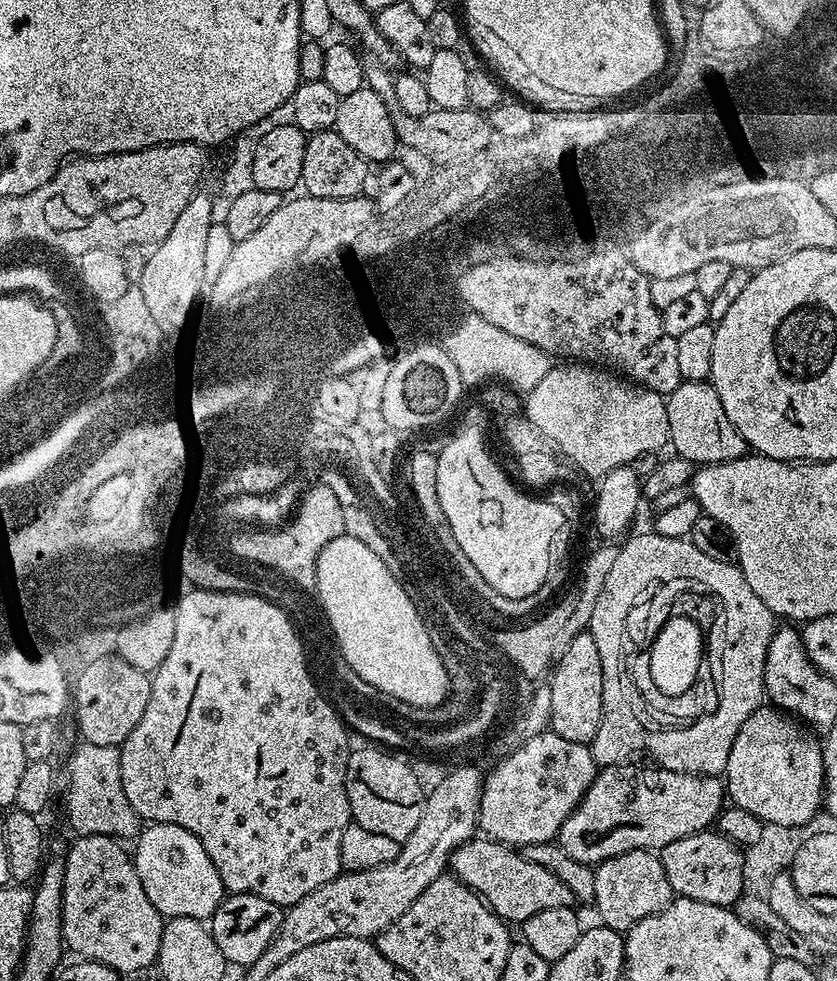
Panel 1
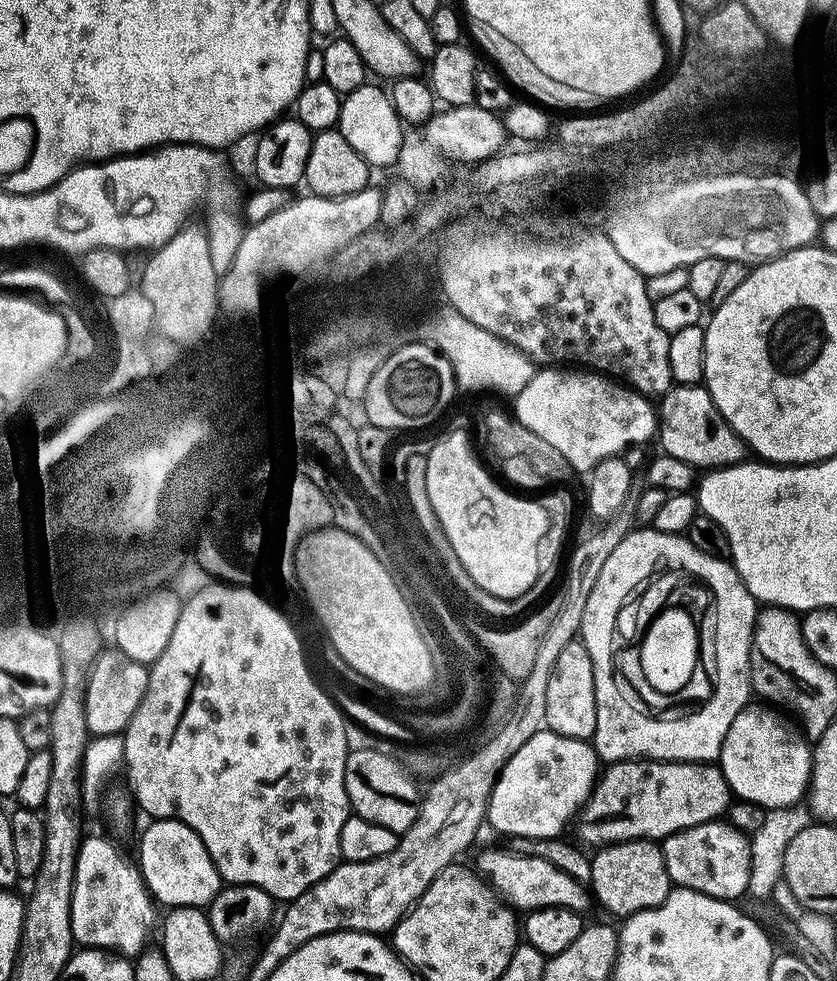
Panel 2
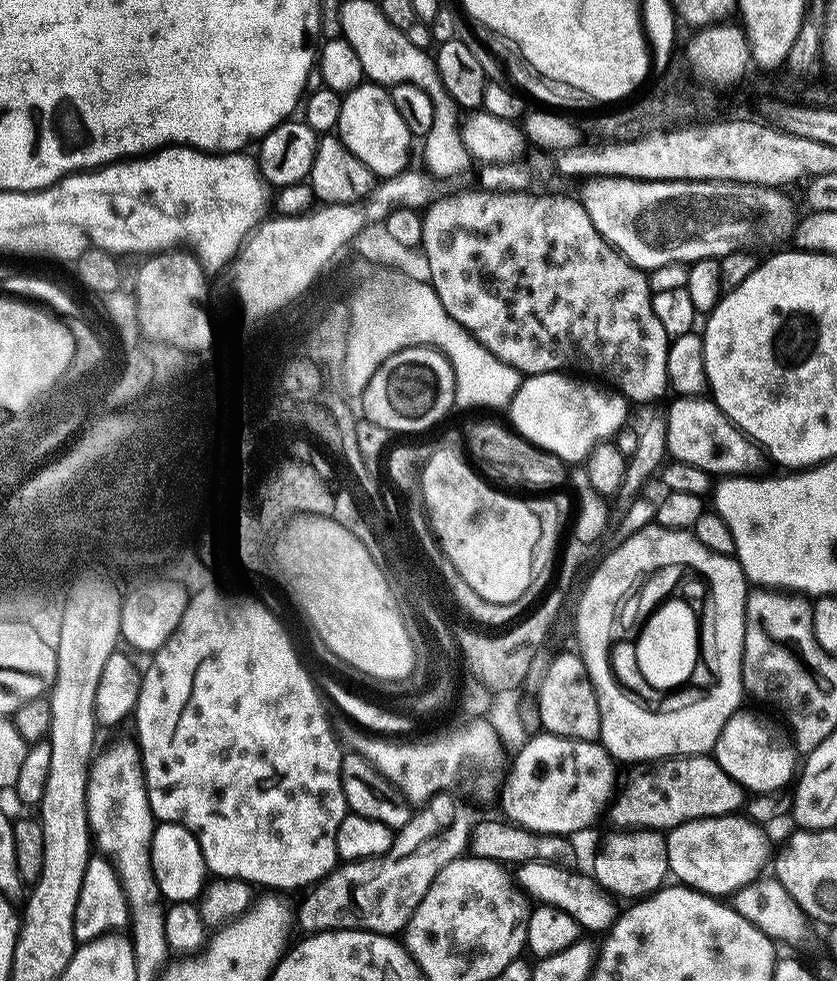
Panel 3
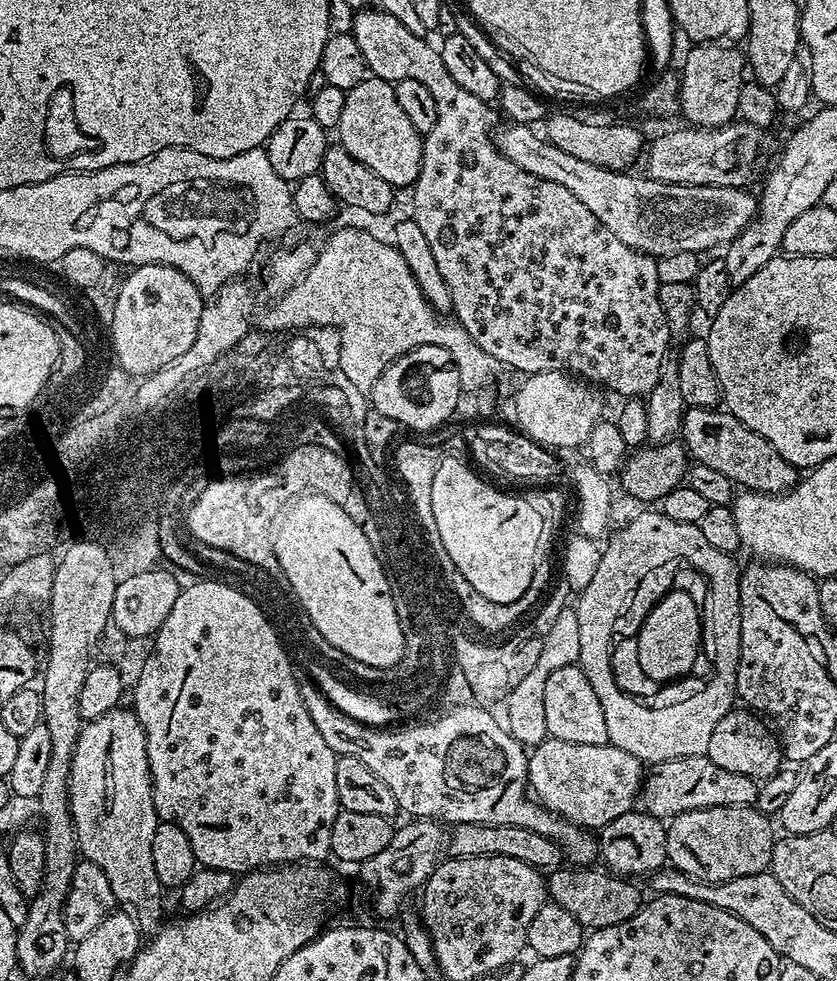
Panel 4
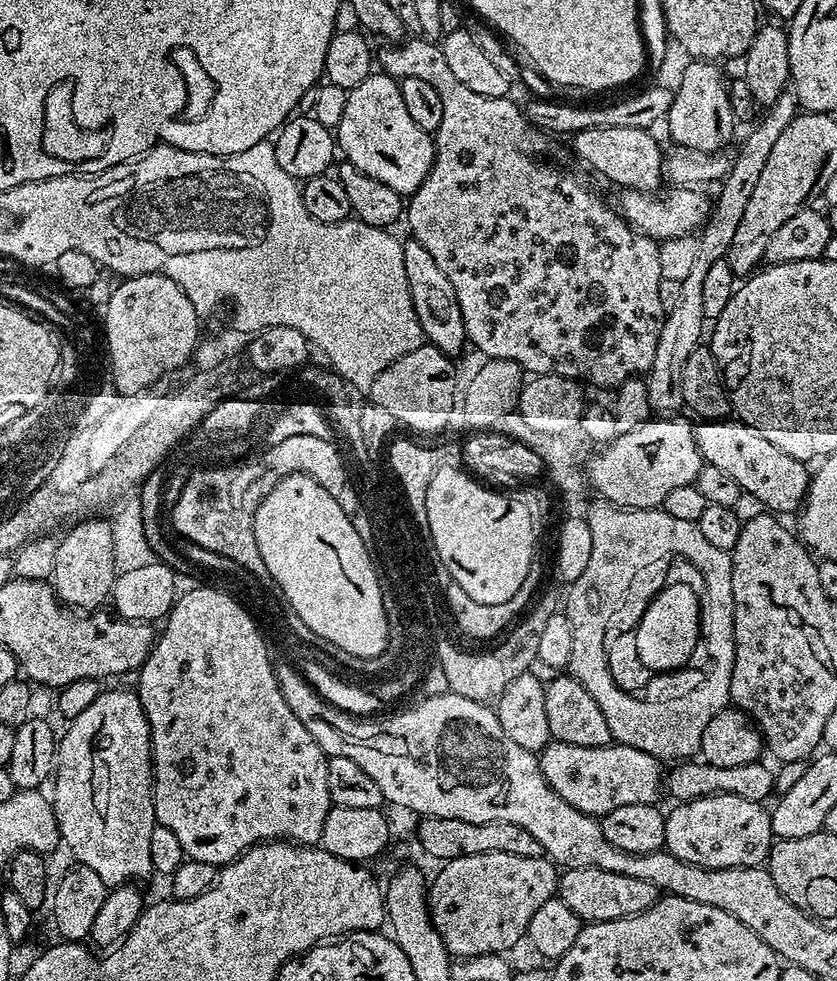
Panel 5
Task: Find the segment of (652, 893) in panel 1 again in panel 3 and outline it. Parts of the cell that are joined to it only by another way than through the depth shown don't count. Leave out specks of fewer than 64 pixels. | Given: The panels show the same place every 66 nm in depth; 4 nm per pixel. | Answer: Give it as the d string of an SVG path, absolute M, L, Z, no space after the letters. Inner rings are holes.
M635 828L612 830L604 840L604 845L592 860L591 875L597 884L618 898L632 896L643 898L660 891L669 879L668 841L663 831L655 828Z

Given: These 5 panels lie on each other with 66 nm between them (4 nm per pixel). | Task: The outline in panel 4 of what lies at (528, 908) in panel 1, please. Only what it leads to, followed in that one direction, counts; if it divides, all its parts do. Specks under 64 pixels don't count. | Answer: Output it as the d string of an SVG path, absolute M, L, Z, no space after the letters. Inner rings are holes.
M561 866L555 869L546 880L546 892L551 903L574 914L574 918L578 918L578 922L588 930L621 924L640 911L642 899L634 885L627 884L623 875L608 870L595 872L594 869L592 866Z

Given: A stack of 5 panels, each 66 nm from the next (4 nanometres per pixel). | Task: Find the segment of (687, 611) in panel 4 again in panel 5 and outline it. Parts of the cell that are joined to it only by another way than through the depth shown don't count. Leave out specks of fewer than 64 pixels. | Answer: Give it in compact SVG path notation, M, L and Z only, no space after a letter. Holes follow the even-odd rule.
M678 582L660 591L645 610L638 626L635 627L635 642L638 656L649 671L672 670L684 666L700 642L699 593L688 584Z

